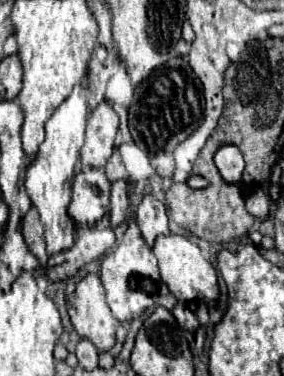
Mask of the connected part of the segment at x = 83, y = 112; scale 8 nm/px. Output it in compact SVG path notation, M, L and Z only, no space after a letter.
M76 85L72 95L46 121L46 139L42 141L40 151L26 173L26 191L32 199L32 205L40 213L48 255L56 255L56 253L66 251L74 245L76 229L74 229L74 221L70 219L66 209L70 203L74 167L78 161L80 147L84 145L84 129L86 129L86 117L88 117L86 93L88 93L86 87Z

